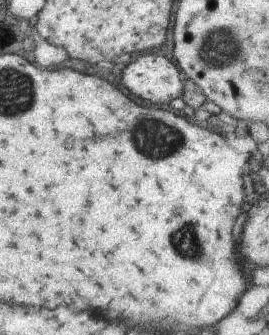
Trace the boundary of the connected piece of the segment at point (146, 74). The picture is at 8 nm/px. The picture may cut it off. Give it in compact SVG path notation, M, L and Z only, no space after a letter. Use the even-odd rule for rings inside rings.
M140 54L130 62L120 82L136 98L150 104L166 104L181 95L182 82L178 79L179 68L162 54Z

